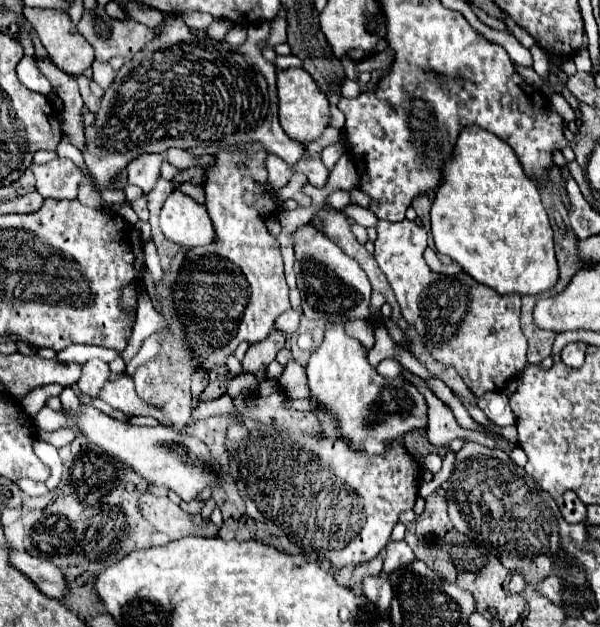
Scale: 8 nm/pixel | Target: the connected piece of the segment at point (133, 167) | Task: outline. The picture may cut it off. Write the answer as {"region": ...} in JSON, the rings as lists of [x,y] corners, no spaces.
{"region":[[[146,153],[142,157],[136,157],[126,167],[128,183],[134,183],[134,185],[142,187],[142,191],[146,195],[156,185],[158,177],[160,177],[160,163],[162,161],[164,161],[162,153]]]}

